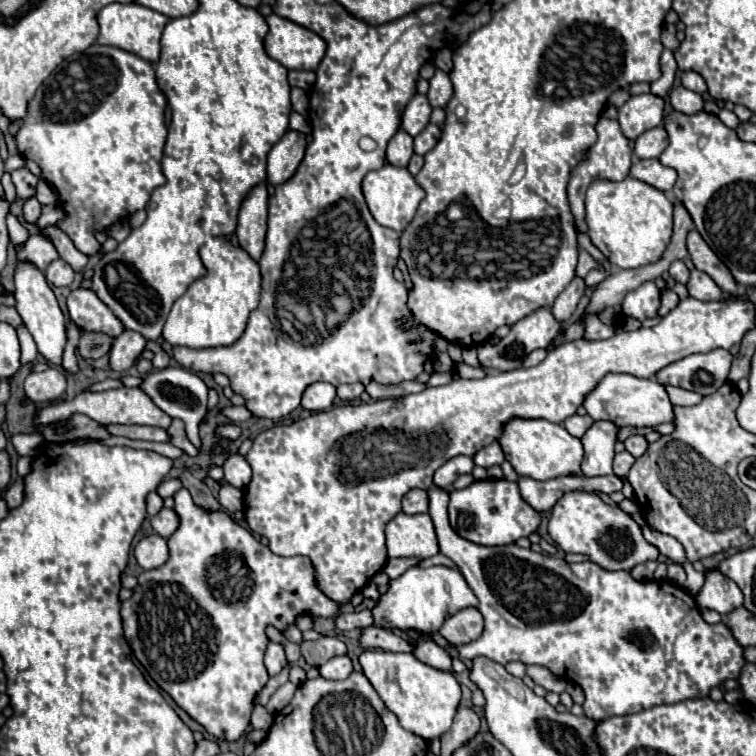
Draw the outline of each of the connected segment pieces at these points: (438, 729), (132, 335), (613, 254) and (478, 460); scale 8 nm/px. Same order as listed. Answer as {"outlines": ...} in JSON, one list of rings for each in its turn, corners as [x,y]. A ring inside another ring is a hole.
{"outlines":[[[[364,650],[358,658],[364,676],[370,680],[382,702],[400,720],[400,726],[424,740],[440,738],[450,726],[460,704],[460,684],[452,672],[432,668],[414,654],[394,654],[386,650]]],[[[124,330],[120,336],[116,336],[114,346],[110,350],[110,366],[112,366],[112,370],[124,372],[132,364],[136,364],[142,350],[146,348],[146,344],[148,344],[148,340],[142,334],[134,332],[134,330]]],[[[626,176],[620,182],[594,180],[586,192],[586,226],[592,244],[618,268],[656,262],[672,236],[672,202],[664,192]]],[[[492,442],[492,444],[484,446],[478,454],[474,454],[474,464],[482,466],[482,468],[490,468],[490,466],[502,464],[502,462],[504,462],[504,452],[498,442]]]]}

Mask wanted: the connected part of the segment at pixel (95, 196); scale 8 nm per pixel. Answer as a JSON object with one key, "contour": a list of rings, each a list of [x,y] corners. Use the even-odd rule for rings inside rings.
{"contour":[[[92,44],[86,52],[72,56],[64,72],[52,74],[32,98],[24,124],[16,136],[18,152],[24,158],[34,160],[42,168],[42,178],[54,186],[58,204],[66,214],[64,222],[58,222],[56,226],[72,238],[82,254],[98,254],[100,244],[94,238],[94,232],[106,230],[116,220],[142,210],[148,204],[152,190],[164,184],[160,158],[166,142],[166,104],[168,98],[160,90],[154,66],[148,60],[100,44]]]}

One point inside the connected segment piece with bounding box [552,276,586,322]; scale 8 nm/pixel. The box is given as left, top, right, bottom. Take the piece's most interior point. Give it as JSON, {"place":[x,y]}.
{"place":[566,303]}

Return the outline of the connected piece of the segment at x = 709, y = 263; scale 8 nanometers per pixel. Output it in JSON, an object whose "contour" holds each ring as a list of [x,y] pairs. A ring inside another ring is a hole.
{"contour":[[[690,230],[688,238],[686,238],[686,246],[688,246],[688,254],[694,262],[694,266],[702,272],[706,272],[724,292],[736,292],[736,282],[734,278],[728,274],[728,268],[718,260],[718,256],[710,250],[710,246],[702,240],[702,236],[698,234],[698,230]]]}

